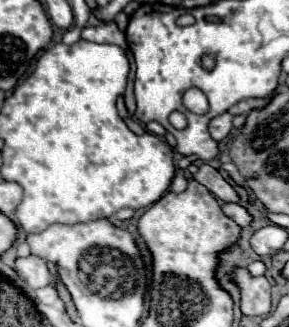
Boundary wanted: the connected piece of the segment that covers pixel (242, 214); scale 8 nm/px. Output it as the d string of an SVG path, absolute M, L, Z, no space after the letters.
M226 202L222 205L223 212L230 219L233 219L239 226L246 227L251 224L252 216L246 207L240 207L236 203Z

